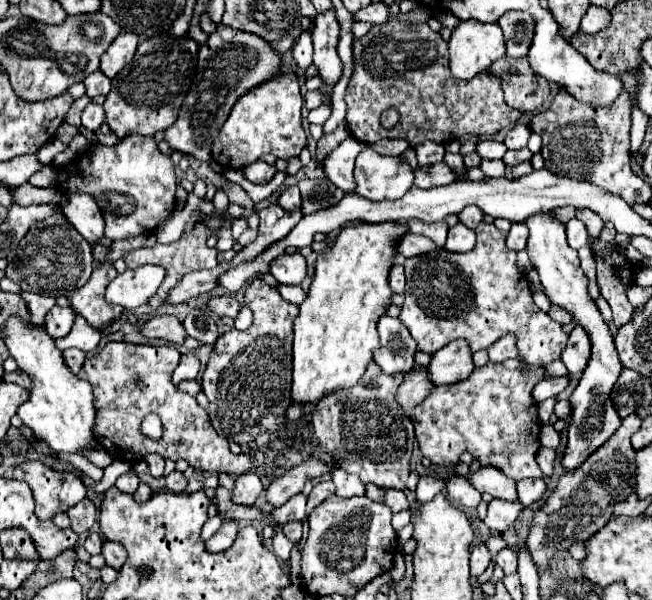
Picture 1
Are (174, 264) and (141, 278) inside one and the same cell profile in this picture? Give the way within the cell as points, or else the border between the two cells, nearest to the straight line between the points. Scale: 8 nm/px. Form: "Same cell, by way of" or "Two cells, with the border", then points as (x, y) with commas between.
Two cells, with the border (128, 269), (134, 270), (147, 264), (162, 266), (165, 269), (165, 279), (149, 301)

